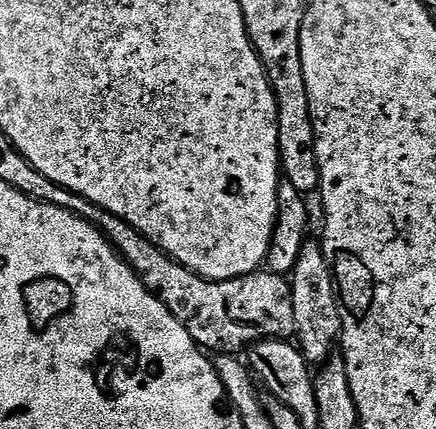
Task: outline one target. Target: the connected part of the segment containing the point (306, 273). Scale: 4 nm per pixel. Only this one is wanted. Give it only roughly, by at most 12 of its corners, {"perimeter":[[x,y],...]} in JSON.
{"perimeter":[[318,239],[289,283],[297,347],[322,366],[340,343],[335,283]]}

